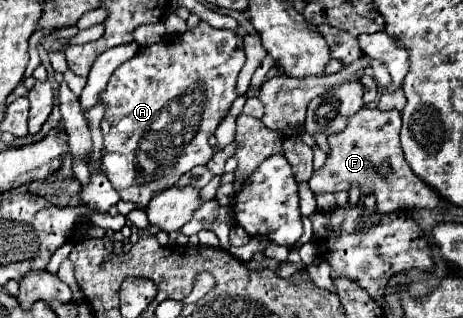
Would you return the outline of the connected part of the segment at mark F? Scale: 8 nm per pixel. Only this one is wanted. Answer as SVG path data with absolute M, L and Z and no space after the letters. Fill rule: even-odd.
M360 109L360 113L352 115L352 121L348 121L344 133L328 137L330 155L326 159L326 165L320 171L316 171L308 183L312 193L320 195L358 187L366 195L372 195L376 199L376 207L380 213L396 213L400 209L436 209L446 205L440 193L426 185L418 175L414 175L408 161L404 159L400 147L400 127L402 119L398 109ZM376 163L388 163L390 169L382 173L376 169Z

